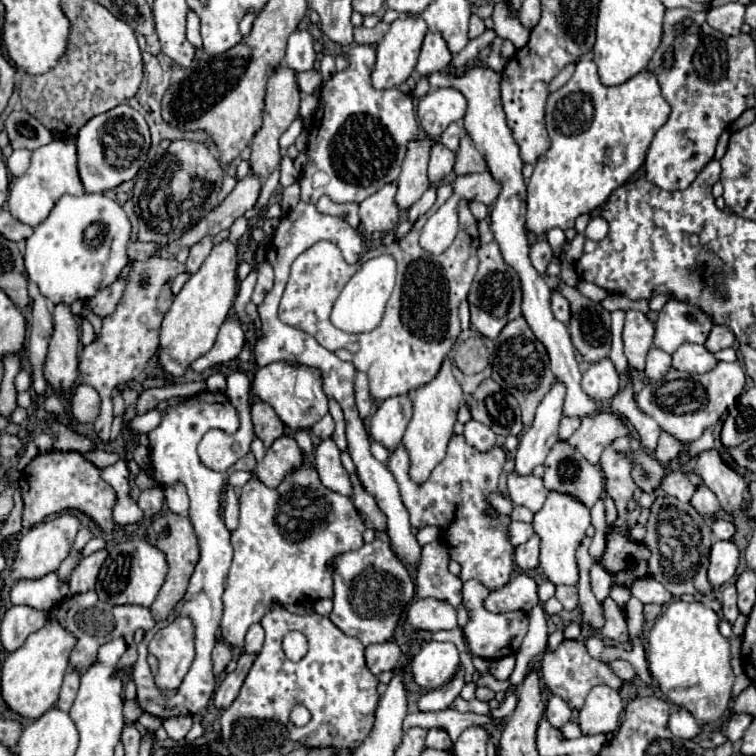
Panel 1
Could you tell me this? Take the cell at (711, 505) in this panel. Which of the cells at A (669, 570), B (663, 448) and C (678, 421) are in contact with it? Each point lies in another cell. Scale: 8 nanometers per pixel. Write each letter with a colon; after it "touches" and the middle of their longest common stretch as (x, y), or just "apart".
A: touches (698, 512)
B: apart
C: apart

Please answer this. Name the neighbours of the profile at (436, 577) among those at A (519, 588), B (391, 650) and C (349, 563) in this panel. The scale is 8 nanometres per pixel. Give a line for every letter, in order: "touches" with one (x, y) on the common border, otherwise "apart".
A: apart
B: apart
C: touches (414, 588)

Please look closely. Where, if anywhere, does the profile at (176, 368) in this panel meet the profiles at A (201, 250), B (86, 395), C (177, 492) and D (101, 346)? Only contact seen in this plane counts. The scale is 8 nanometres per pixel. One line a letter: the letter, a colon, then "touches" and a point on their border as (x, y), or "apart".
A: touches (204, 260)
B: apart
C: apart
D: touches (161, 323)

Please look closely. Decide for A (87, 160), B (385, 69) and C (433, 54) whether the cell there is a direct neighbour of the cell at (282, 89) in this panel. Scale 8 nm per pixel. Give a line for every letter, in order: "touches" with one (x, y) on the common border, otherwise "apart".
A: apart
B: apart
C: apart

